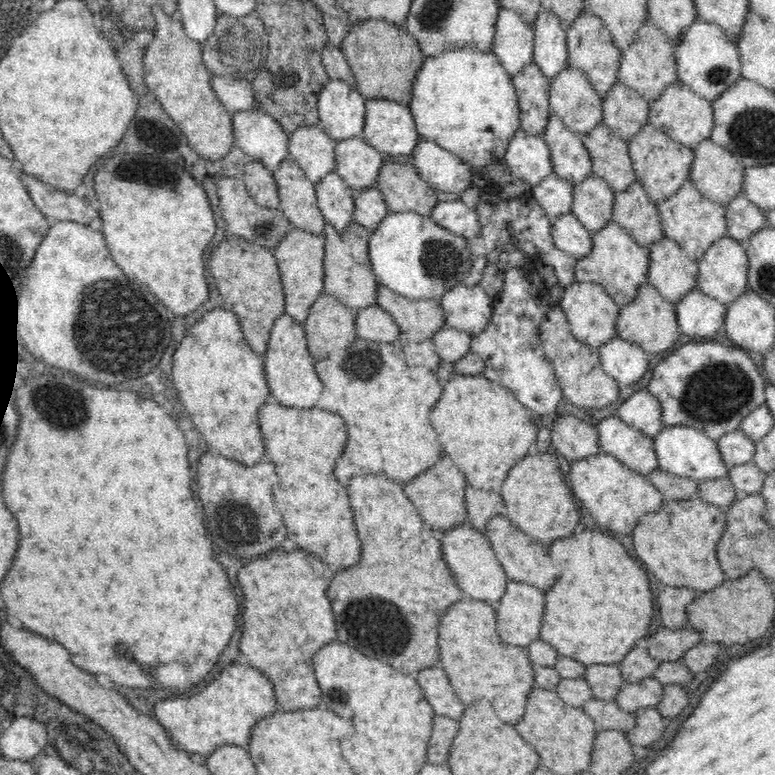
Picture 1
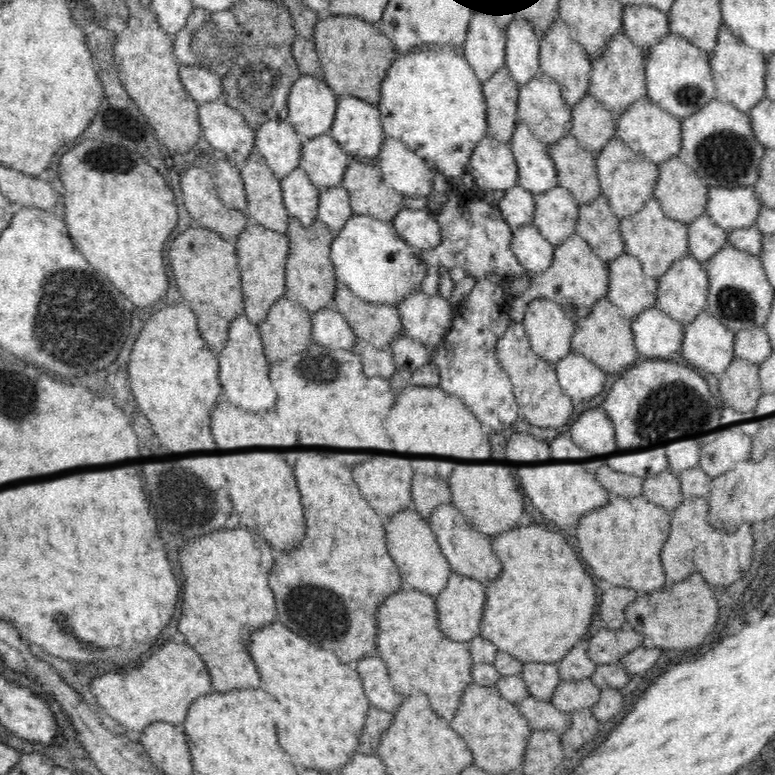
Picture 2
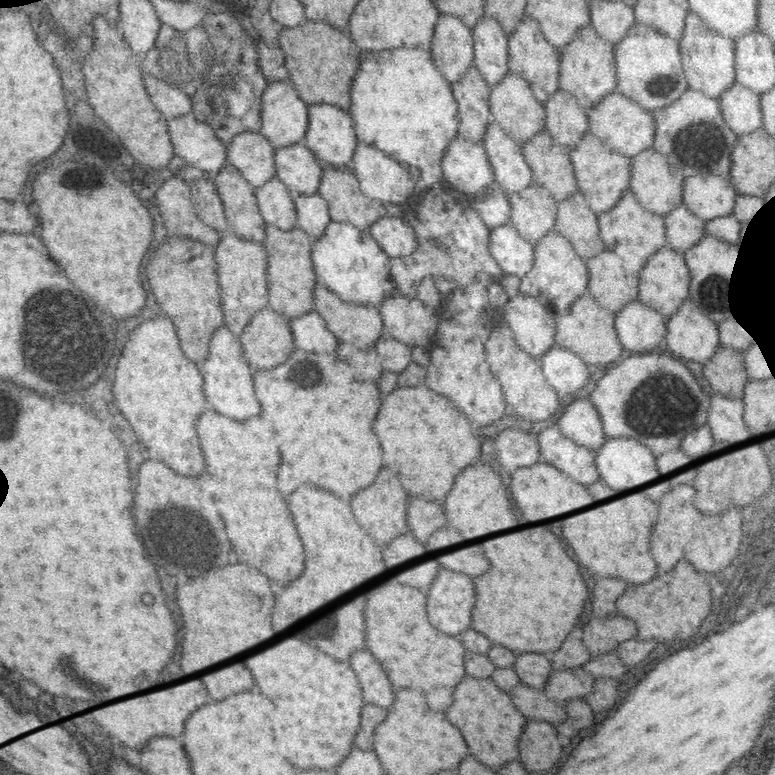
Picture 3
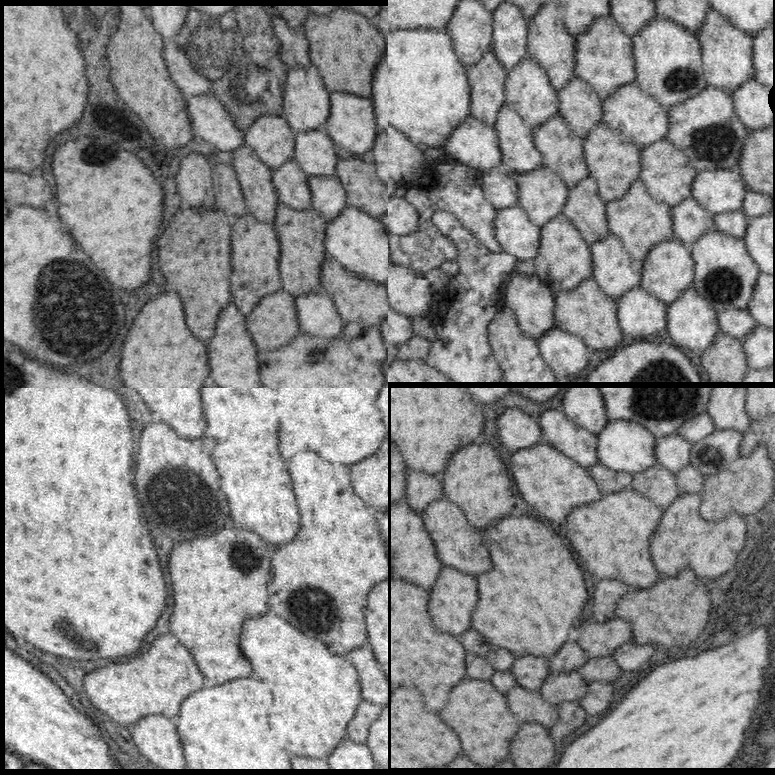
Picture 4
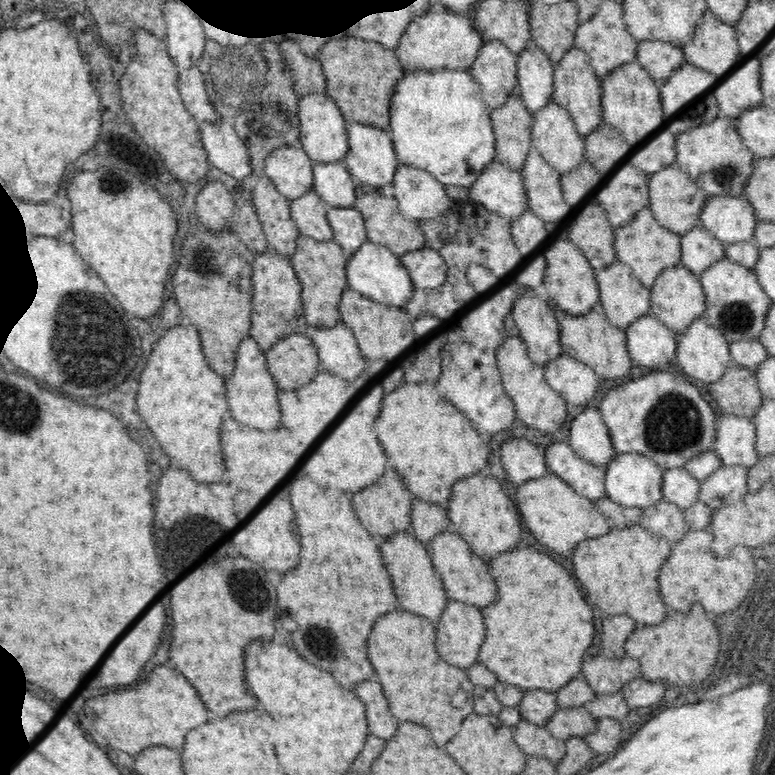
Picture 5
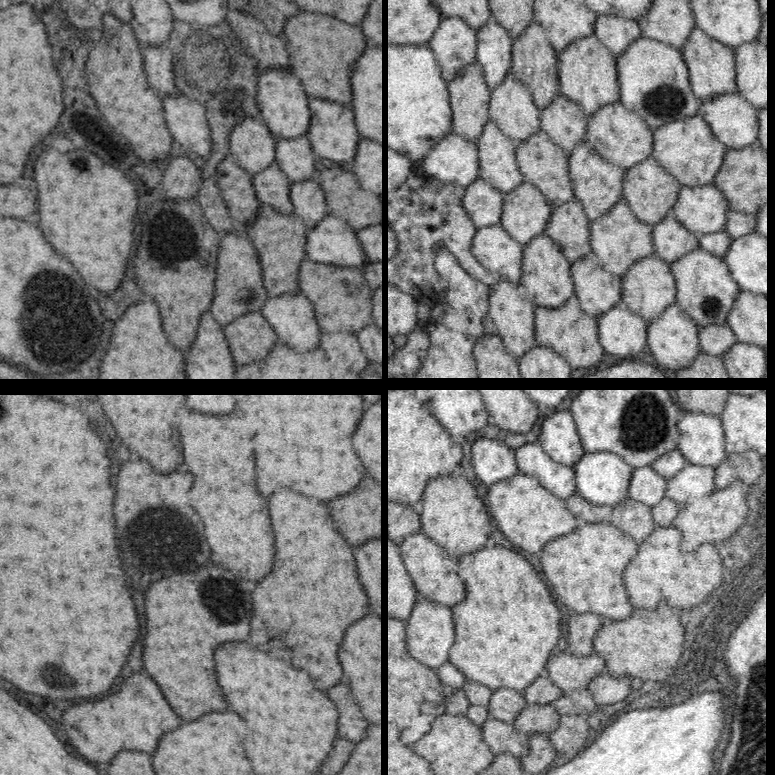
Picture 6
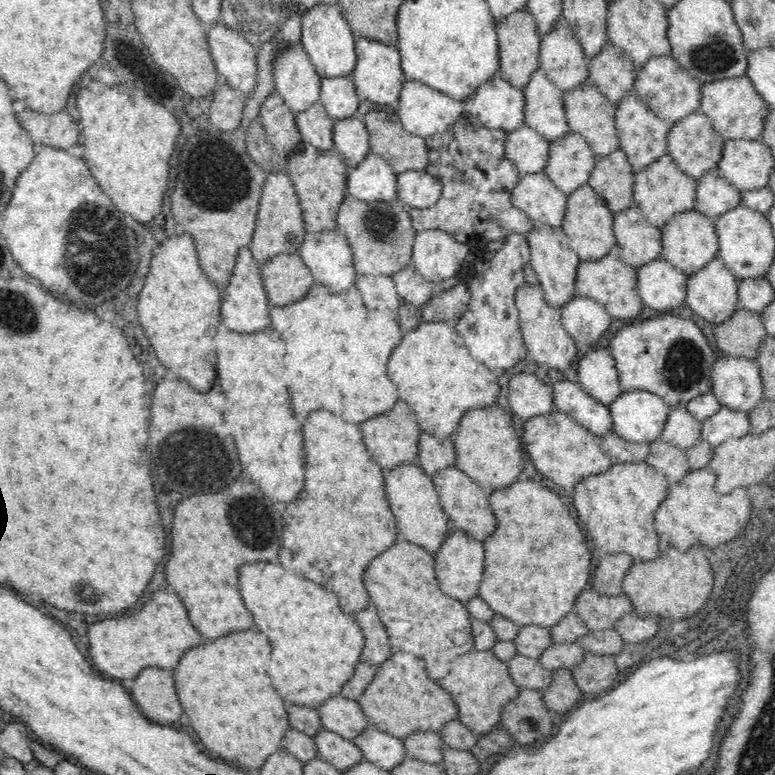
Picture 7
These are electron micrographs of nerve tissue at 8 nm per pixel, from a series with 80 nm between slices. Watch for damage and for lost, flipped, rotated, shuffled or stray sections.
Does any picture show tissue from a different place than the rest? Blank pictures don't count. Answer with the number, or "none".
none

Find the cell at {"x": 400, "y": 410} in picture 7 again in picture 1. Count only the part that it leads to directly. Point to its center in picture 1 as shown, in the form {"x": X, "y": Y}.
{"x": 439, "y": 494}

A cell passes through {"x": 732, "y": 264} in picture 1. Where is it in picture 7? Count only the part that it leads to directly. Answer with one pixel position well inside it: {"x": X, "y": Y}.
{"x": 688, "y": 239}

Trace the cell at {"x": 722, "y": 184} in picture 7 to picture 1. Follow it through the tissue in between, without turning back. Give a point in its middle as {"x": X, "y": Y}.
{"x": 744, "y": 219}

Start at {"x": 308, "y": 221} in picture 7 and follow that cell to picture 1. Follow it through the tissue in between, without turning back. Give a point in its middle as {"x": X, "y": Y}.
{"x": 348, "y": 275}

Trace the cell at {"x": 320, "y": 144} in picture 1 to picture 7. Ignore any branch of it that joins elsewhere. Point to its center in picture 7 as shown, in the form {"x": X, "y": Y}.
{"x": 295, "y": 80}

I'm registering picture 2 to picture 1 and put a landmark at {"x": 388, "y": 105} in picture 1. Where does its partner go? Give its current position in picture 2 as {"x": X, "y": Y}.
{"x": 361, "y": 107}

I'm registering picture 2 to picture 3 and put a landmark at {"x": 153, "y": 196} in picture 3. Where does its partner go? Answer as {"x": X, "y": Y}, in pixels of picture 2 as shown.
{"x": 172, "y": 176}

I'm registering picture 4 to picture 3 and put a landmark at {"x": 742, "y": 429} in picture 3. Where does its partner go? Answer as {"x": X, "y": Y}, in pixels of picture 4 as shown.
{"x": 748, "y": 419}

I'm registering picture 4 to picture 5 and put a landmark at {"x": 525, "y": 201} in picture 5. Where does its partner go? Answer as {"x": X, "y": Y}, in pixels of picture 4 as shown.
{"x": 491, "y": 149}

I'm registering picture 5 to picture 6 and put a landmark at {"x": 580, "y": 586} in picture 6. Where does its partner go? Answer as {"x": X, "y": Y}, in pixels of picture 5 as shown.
{"x": 607, "y": 585}

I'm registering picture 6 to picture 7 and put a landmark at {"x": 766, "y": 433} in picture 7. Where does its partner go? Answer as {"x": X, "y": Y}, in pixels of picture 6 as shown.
{"x": 725, "y": 485}

